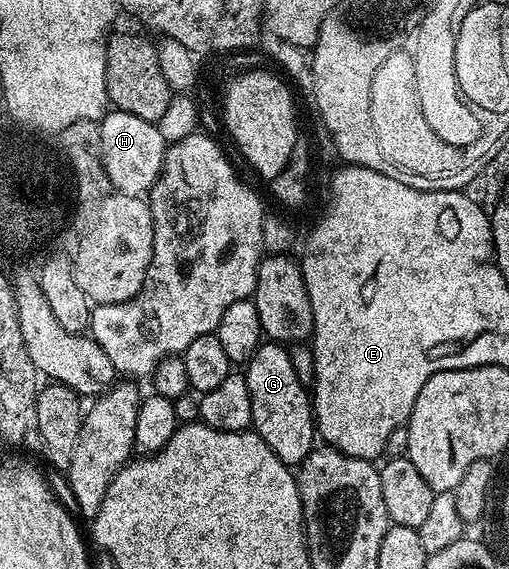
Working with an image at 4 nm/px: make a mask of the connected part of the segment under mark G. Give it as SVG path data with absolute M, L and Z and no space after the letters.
M261 343L246 363L246 376L250 387L251 428L263 439L266 447L282 459L284 465L299 466L306 455L312 453L318 434L309 390L294 372L288 349L280 343Z

